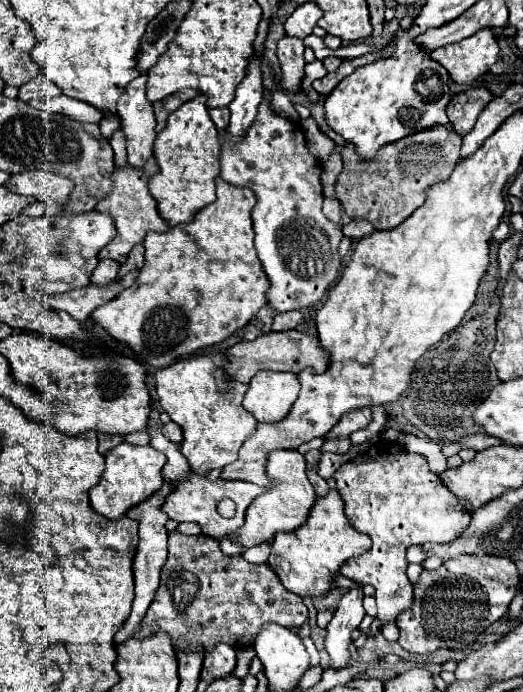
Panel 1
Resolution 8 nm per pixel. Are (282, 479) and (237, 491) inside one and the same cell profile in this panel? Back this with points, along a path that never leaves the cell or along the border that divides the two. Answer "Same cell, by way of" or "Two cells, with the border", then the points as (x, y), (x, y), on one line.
Two cells, with the border (231, 538), (244, 524), (245, 512), (251, 505), (251, 502), (257, 496), (264, 494), (268, 489)

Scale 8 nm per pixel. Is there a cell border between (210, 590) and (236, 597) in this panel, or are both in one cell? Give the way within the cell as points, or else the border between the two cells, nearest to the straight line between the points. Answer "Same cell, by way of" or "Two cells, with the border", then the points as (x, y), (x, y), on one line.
Same cell, by way of (223, 594)

